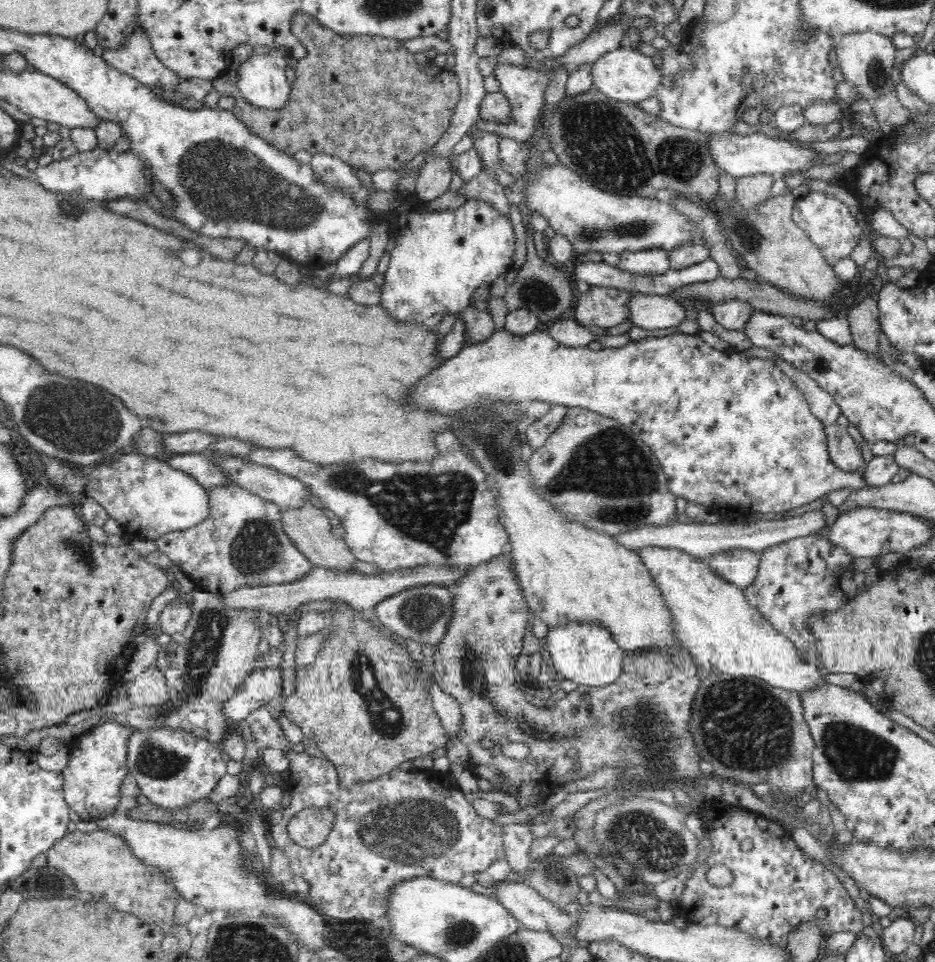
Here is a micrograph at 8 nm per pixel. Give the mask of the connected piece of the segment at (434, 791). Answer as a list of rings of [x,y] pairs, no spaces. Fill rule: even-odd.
[[[266,706],[252,712],[246,718],[246,724],[260,752],[275,749],[282,751],[288,759],[291,775],[286,781],[286,789],[292,799],[282,810],[283,819],[269,825],[269,838],[287,856],[293,874],[302,876],[308,882],[311,904],[321,914],[342,921],[363,919],[382,928],[384,932],[390,931],[388,908],[391,905],[392,890],[396,886],[424,877],[459,884],[465,874],[486,871],[492,862],[505,858],[501,826],[478,816],[472,803],[466,801],[464,793],[451,779],[450,772],[441,773],[434,768],[420,769],[414,766],[409,771],[398,768],[381,774],[378,778],[344,785],[334,763],[318,753],[292,750],[294,744],[288,741],[288,736],[280,727],[280,721],[272,716]],[[304,808],[327,808],[333,814],[332,828],[320,846],[304,847],[296,843],[288,833],[290,819]]]

